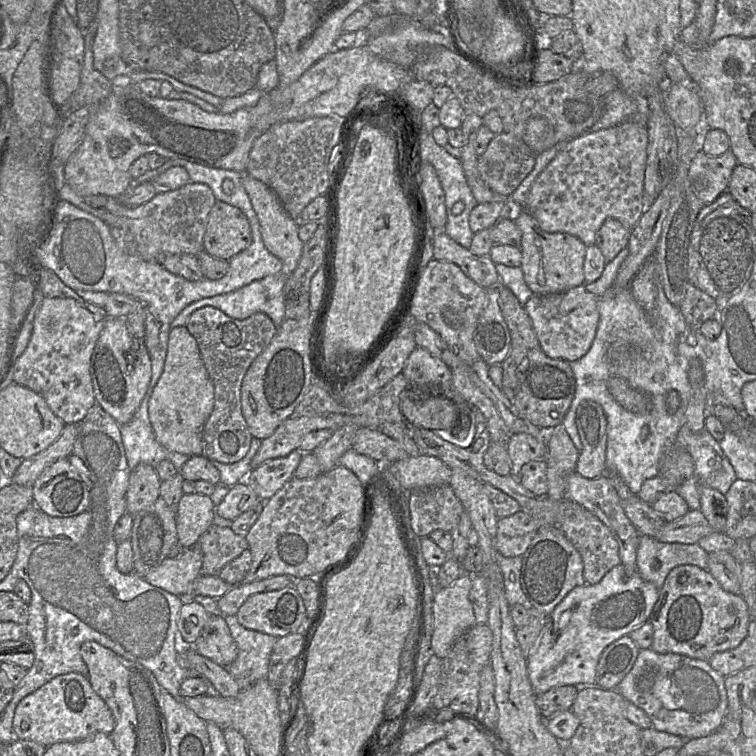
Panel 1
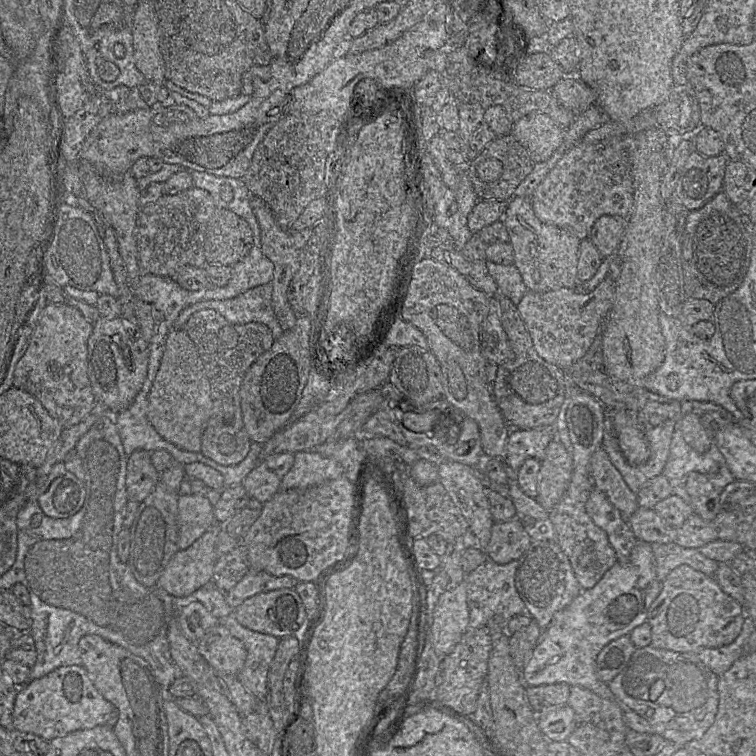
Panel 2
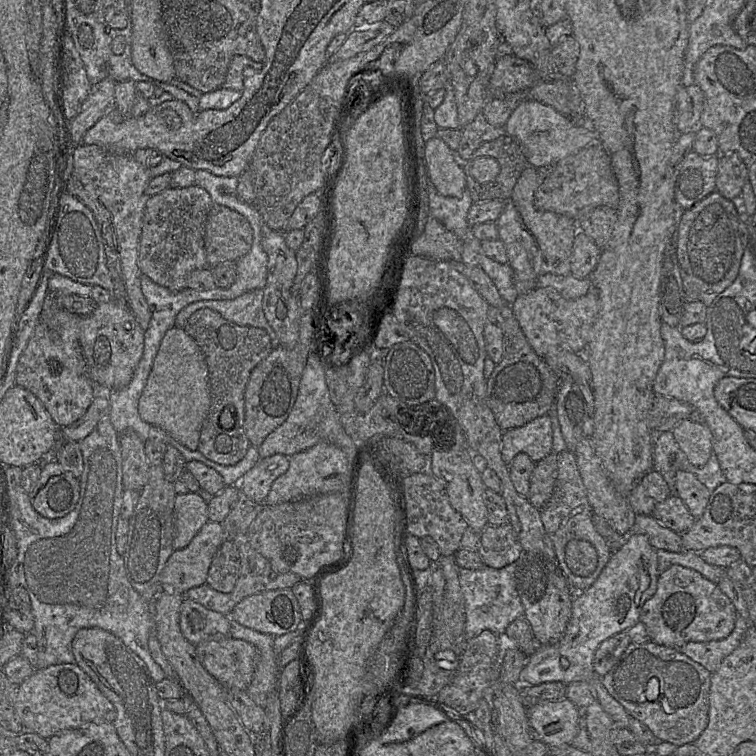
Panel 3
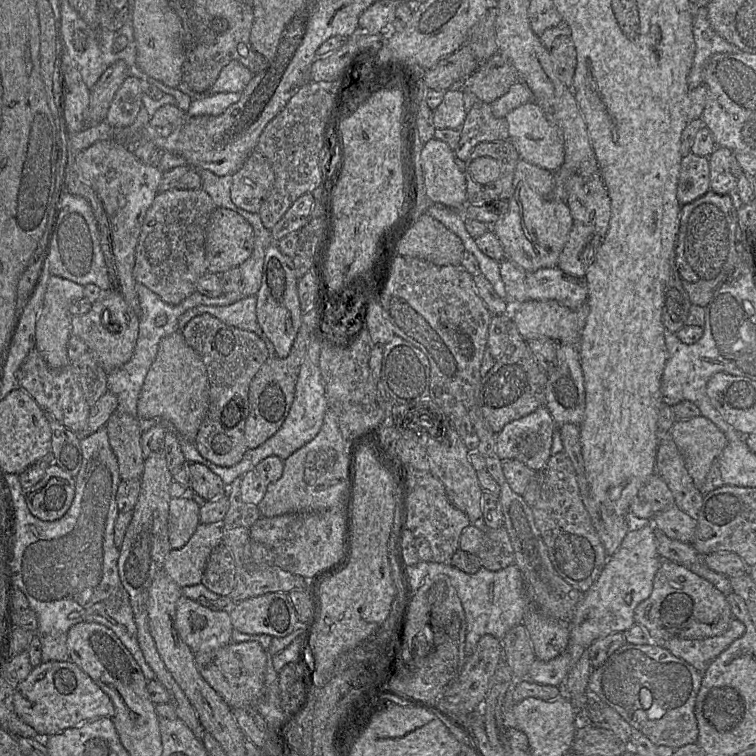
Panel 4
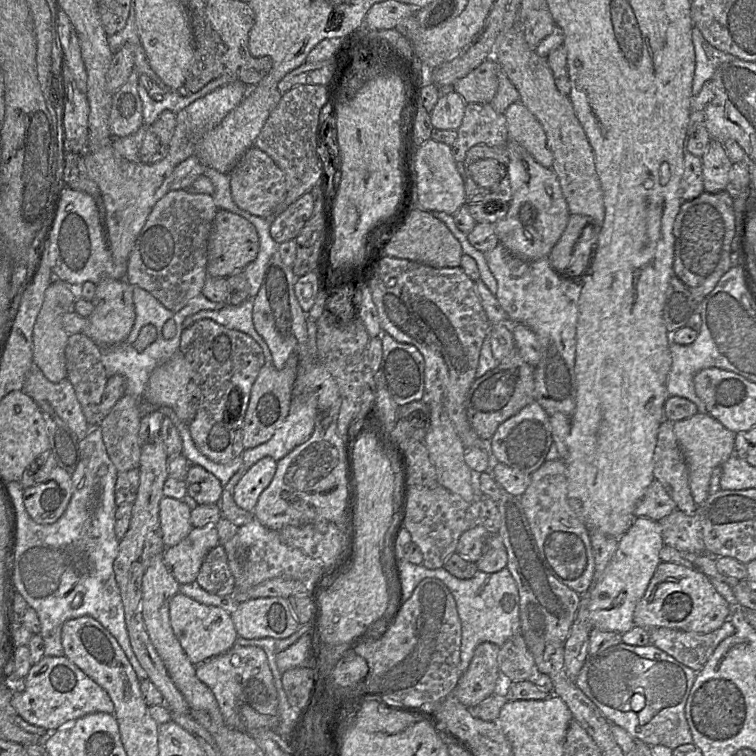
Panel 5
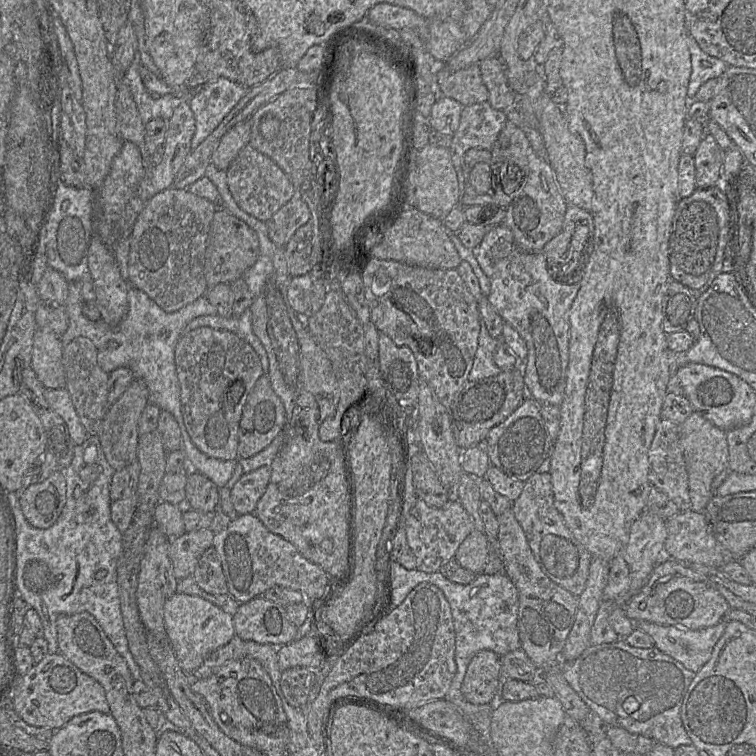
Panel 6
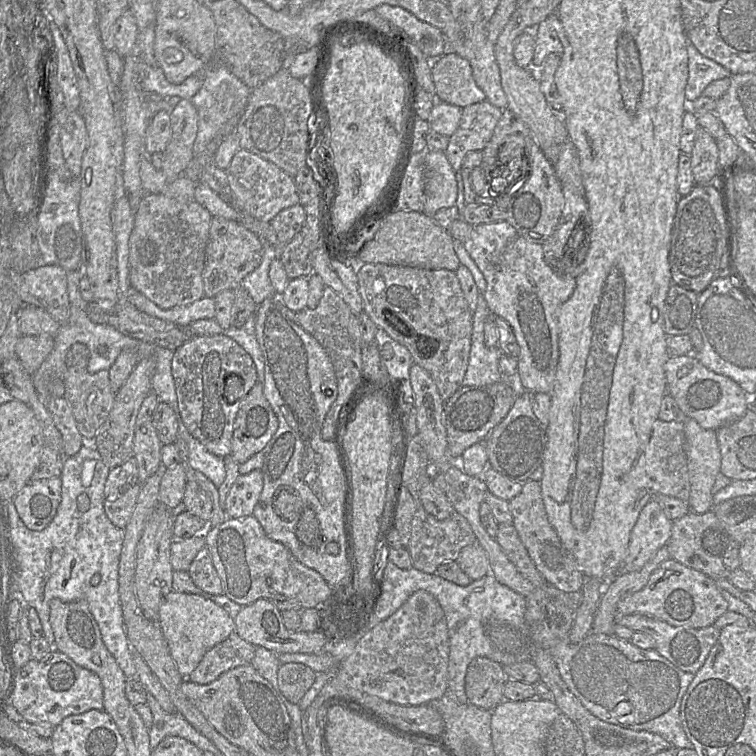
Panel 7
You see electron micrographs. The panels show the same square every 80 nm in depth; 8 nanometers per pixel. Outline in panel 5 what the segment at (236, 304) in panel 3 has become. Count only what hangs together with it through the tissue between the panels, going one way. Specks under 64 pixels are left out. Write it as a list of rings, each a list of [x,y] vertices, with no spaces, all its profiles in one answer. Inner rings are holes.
[[[248,298],[238,306],[226,305],[224,308],[218,311],[201,310],[196,314],[188,316],[183,321],[183,330],[189,328],[199,320],[210,319],[226,328],[243,332],[253,338],[262,348],[265,359],[264,366],[272,366],[271,352],[266,342],[257,333],[253,324],[253,304],[254,299]]]

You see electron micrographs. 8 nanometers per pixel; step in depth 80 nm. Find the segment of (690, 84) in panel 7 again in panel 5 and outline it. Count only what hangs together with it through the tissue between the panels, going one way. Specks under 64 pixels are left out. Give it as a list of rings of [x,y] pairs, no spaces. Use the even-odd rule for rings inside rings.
[[[695,26],[692,29],[692,43],[695,52],[695,70],[691,92],[694,96],[699,93],[704,83],[712,78],[718,66],[734,59],[734,56],[710,45]]]

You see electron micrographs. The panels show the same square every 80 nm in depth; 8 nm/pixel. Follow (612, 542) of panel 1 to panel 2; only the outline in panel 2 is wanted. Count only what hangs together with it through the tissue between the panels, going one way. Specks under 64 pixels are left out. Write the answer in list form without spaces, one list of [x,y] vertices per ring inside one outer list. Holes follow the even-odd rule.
[[[573,470],[569,484],[559,502],[549,511],[554,526],[557,543],[569,559],[576,580],[584,590],[590,589],[616,562],[613,550],[604,530],[596,526],[586,511],[586,502],[593,484],[588,476]]]

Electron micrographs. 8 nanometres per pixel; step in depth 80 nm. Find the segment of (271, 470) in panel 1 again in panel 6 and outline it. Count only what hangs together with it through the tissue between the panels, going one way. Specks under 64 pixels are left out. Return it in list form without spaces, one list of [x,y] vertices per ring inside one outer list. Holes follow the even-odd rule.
[[[270,465],[244,473],[231,490],[231,500],[239,515],[254,513],[257,502],[265,493],[271,477]]]

